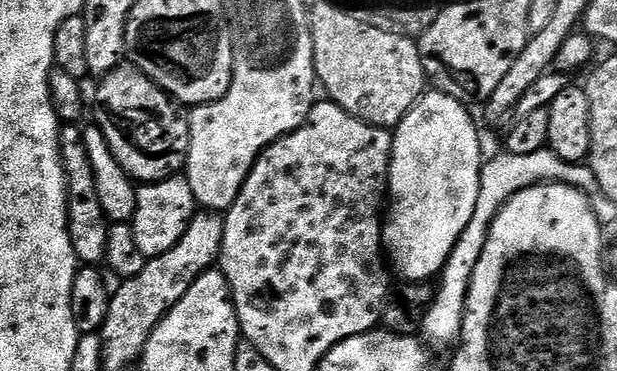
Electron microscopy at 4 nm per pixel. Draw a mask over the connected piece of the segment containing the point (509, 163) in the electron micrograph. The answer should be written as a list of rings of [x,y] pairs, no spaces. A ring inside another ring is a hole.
[[[549,148],[534,151],[529,155],[512,155],[505,151],[499,153],[500,155],[491,160],[489,158],[483,164],[476,211],[473,212],[470,224],[461,239],[457,241],[452,255],[446,261],[446,266],[440,274],[442,287],[440,285],[437,288],[433,304],[423,314],[422,327],[436,343],[448,345],[454,342],[455,344],[461,338],[463,319],[466,317],[467,298],[470,295],[471,281],[475,277],[474,268],[482,257],[482,249],[486,245],[486,238],[489,237],[489,229],[493,225],[494,217],[508,198],[529,186],[552,181],[579,187],[593,184],[593,174],[587,166],[564,161]]]

